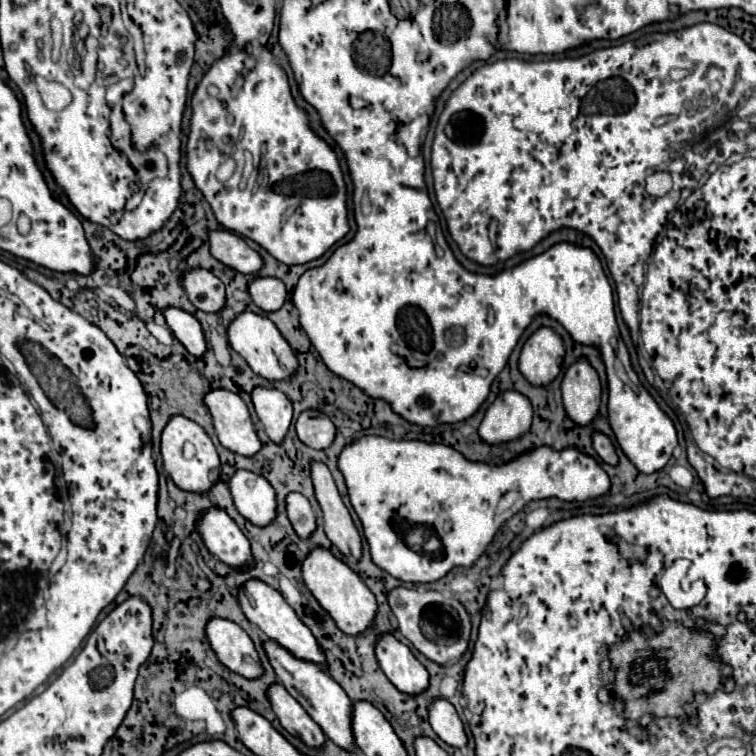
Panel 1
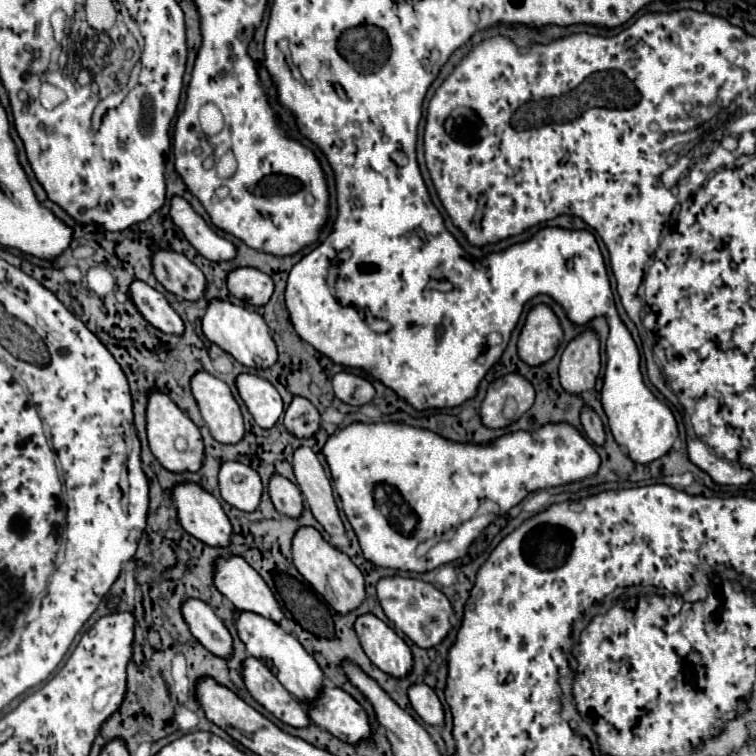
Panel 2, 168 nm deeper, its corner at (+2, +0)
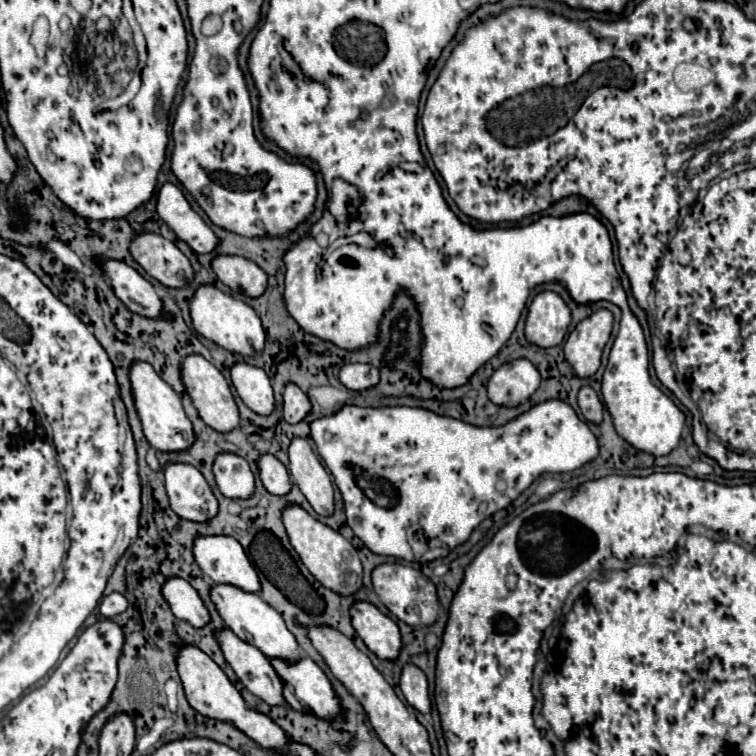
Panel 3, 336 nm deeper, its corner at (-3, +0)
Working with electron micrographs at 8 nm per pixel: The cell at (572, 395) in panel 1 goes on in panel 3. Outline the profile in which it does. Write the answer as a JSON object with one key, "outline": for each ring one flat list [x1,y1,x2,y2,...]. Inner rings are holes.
{"outline":[[598,310,582,320,564,344,564,356,576,378,590,378,600,368,602,348,612,332,612,312]]}

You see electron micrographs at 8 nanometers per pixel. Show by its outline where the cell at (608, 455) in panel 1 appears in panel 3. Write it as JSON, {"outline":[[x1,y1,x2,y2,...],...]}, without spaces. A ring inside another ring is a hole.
{"outline":[[584,386,580,392,578,392,578,406,580,406,580,412,582,416,588,420,588,422,594,422,594,424,600,424,602,422,602,402,598,398,598,394,590,388,590,386]]}

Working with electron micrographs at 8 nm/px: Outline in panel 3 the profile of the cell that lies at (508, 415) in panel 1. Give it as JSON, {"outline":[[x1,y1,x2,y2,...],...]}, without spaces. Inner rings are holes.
{"outline":[[524,358,500,366,488,380,488,398,496,406,520,406,538,390,540,374]]}

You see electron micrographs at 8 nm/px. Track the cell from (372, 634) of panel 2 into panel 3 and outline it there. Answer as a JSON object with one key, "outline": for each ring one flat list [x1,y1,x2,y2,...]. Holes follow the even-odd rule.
{"outline":[[356,602,350,608,350,616,356,634,364,640,368,650,372,650,380,660,398,658,404,644,394,620,390,620,370,602]]}

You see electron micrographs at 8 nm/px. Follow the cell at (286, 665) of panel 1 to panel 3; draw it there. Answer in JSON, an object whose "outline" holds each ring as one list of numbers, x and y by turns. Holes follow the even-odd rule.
{"outline":[[218,584,218,586,212,588,210,596,212,596,220,616,224,618,226,626,240,640,256,646,268,658,280,658,280,660,286,660,290,664,296,664,300,660,300,656,302,656,300,654,300,646,298,646,294,634,286,628,284,618,272,606,268,606,258,594,250,594,250,592,244,592,240,588]]}

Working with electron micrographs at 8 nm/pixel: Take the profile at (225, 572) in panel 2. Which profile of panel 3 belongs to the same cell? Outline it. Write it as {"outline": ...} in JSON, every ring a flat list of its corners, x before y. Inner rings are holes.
{"outline":[[198,536,194,540,194,558,214,584,230,584,252,594,260,592,256,568,234,538]]}

